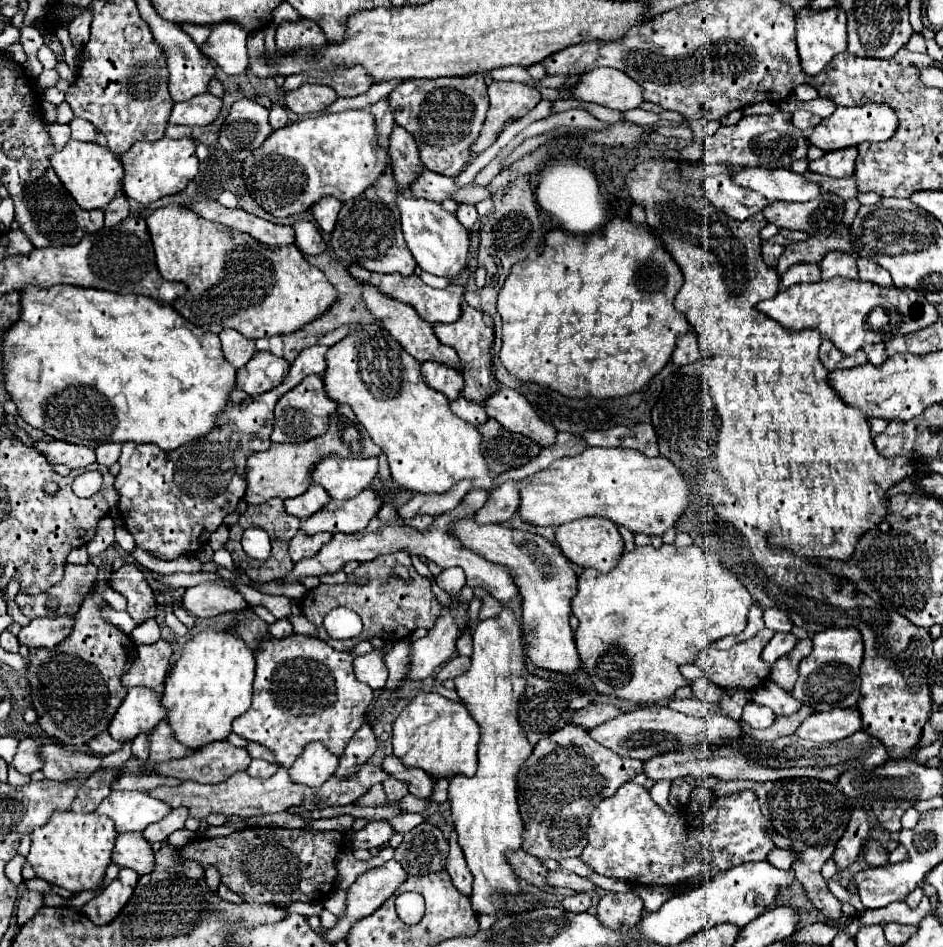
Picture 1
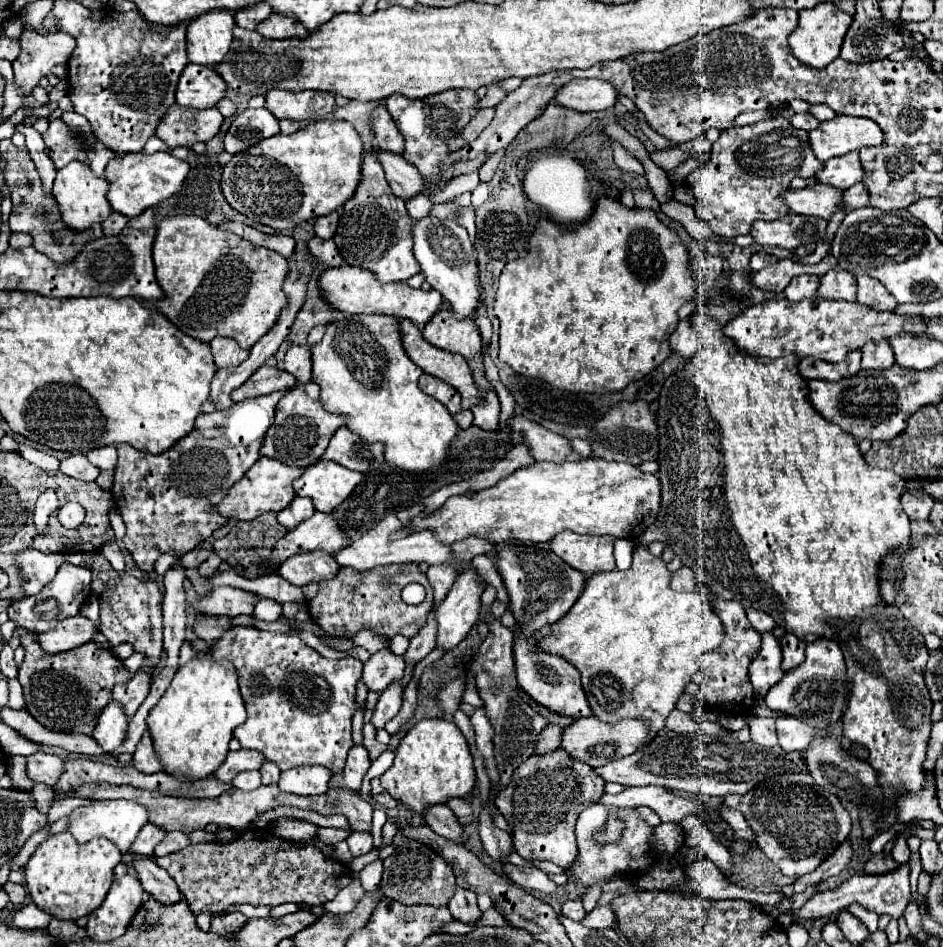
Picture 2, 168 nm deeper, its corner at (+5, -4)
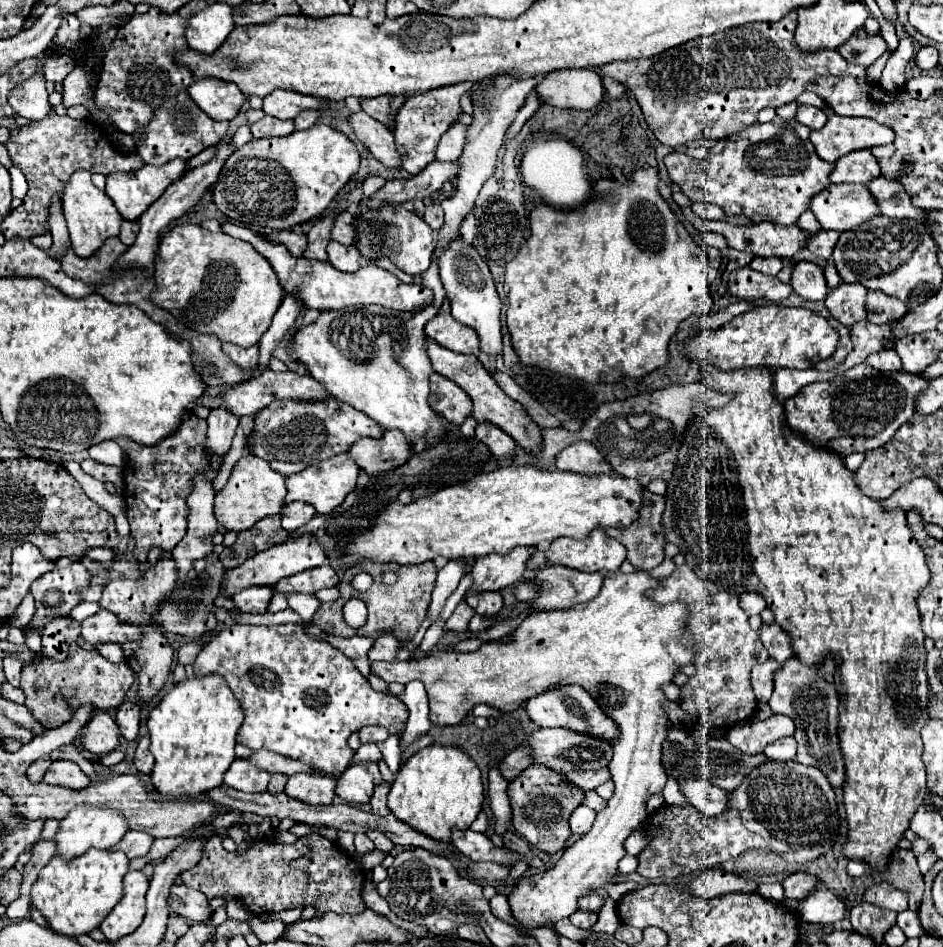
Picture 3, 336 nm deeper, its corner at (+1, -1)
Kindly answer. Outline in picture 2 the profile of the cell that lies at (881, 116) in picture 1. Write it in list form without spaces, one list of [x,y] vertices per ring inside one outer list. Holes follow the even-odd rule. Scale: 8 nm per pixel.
[[[836,115],[832,121],[822,121],[818,129],[810,131],[810,145],[820,161],[858,151],[862,147],[880,145],[882,129],[864,117]]]

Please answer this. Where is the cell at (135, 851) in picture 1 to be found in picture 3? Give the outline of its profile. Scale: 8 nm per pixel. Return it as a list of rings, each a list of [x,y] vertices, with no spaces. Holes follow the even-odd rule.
[[[174,882],[168,896],[170,896],[168,904],[170,904],[172,914],[180,914],[180,916],[188,918],[190,922],[208,920],[212,916],[212,910],[210,910],[206,898],[202,898],[202,892],[194,890],[194,888]]]

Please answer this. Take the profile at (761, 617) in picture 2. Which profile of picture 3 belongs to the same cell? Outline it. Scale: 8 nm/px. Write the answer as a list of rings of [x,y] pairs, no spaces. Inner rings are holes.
[[[748,592],[748,594],[742,594],[742,608],[746,610],[748,616],[754,616],[754,614],[760,614],[764,608],[766,608],[766,602],[754,594],[754,592]]]

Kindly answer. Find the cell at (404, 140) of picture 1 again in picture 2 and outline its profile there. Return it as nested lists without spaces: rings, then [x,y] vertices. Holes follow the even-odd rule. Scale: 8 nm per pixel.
[[[378,105],[370,113],[370,125],[374,129],[374,143],[380,149],[386,149],[386,151],[392,151],[392,153],[404,151],[404,139],[402,139],[394,119],[390,117],[390,113],[386,111],[384,105]]]

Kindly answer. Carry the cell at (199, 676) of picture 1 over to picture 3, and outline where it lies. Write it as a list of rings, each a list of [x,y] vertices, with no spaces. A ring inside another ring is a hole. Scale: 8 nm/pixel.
[[[220,674],[186,678],[174,684],[150,712],[150,752],[156,758],[152,784],[160,794],[196,796],[222,784],[224,772],[236,760],[236,732],[244,722],[238,698]]]

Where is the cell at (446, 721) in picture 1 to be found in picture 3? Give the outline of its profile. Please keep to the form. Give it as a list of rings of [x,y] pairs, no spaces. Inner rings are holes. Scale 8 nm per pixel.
[[[428,746],[412,754],[398,770],[394,784],[388,792],[388,806],[396,818],[410,822],[432,838],[450,842],[450,830],[454,826],[468,828],[484,802],[482,778],[476,762],[458,746]]]

